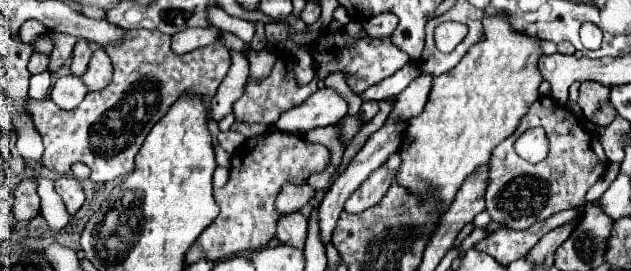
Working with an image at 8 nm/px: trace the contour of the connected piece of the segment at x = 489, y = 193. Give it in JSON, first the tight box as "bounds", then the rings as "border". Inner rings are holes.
{"bounds":[486,97,610,229],"border":[[[542,97],[536,99],[528,113],[522,117],[520,121],[520,129],[516,129],[516,133],[512,133],[512,137],[508,137],[508,141],[502,141],[502,145],[498,145],[492,153],[492,161],[488,167],[488,187],[486,187],[486,213],[490,215],[490,219],[502,227],[508,229],[528,229],[530,225],[534,225],[536,221],[544,221],[548,217],[552,217],[558,211],[564,209],[580,209],[584,205],[584,197],[588,193],[588,189],[606,175],[610,167],[610,161],[602,149],[602,141],[596,133],[590,133],[586,127],[582,127],[582,123],[578,121],[578,117],[566,107],[556,103],[552,97]],[[532,127],[542,127],[546,131],[548,137],[548,157],[540,163],[528,163],[522,157],[516,155],[514,151],[514,141],[528,129]]]}

